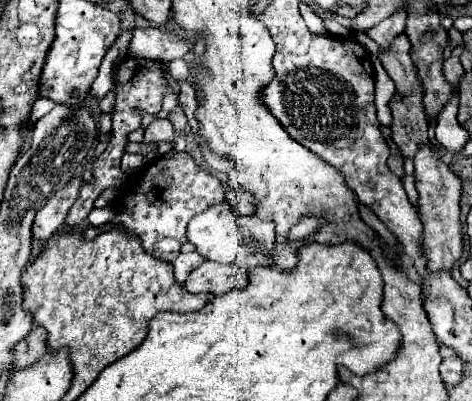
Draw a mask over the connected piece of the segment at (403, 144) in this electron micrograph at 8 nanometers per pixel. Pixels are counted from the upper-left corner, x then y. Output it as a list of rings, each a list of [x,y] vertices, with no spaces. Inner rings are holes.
[[[404,32],[398,34],[392,40],[390,48],[380,50],[378,58],[380,58],[384,70],[394,80],[394,86],[396,86],[396,94],[390,100],[390,110],[392,110],[392,116],[394,116],[394,122],[390,126],[392,140],[398,144],[398,148],[402,150],[404,156],[414,158],[418,146],[422,146],[422,144],[429,145],[430,141],[428,139],[428,122],[424,118],[424,106],[422,106],[424,90],[422,90],[422,82],[416,76],[416,68],[412,64],[412,58],[410,58],[410,40],[408,40],[408,36]]]

